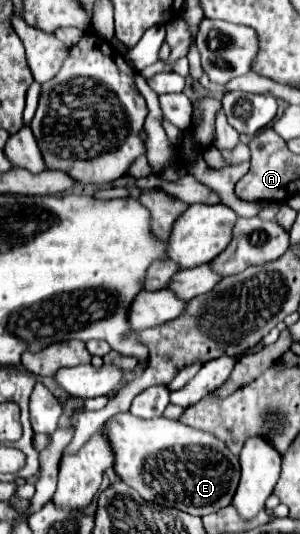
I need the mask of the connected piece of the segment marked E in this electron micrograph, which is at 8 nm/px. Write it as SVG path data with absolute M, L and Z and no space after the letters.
M130 412L116 414L116 418L106 422L104 430L116 450L116 462L114 462L116 474L128 486L138 490L144 500L156 502L162 506L172 506L192 516L206 516L206 514L218 512L232 502L232 496L240 482L240 462L238 462L238 456L234 456L228 450L228 446L214 434L190 428L178 420L168 420L168 418L144 420L144 418L132 416Z

